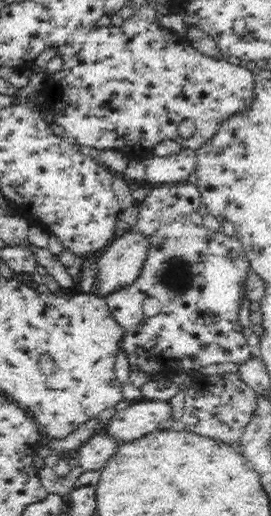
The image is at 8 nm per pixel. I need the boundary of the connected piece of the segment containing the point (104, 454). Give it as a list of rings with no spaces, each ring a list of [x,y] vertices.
[[[98,432],[83,442],[73,453],[76,468],[82,471],[98,471],[104,468],[111,456],[114,456],[116,449],[120,444],[106,435],[104,432]]]

